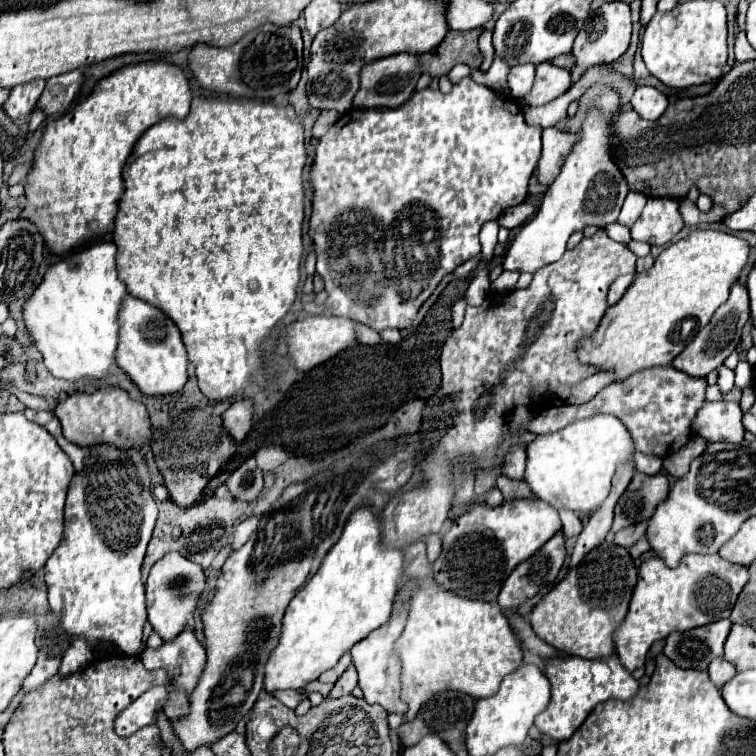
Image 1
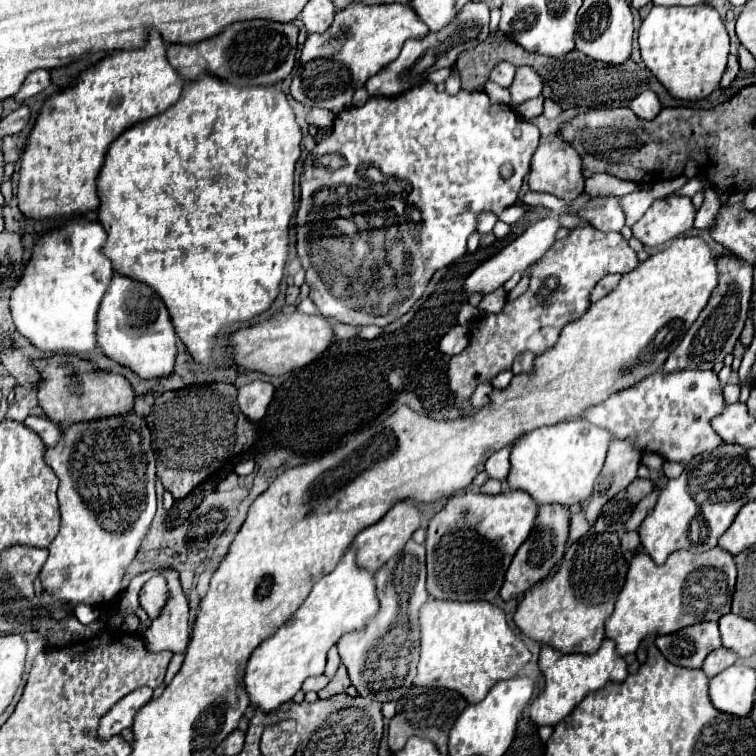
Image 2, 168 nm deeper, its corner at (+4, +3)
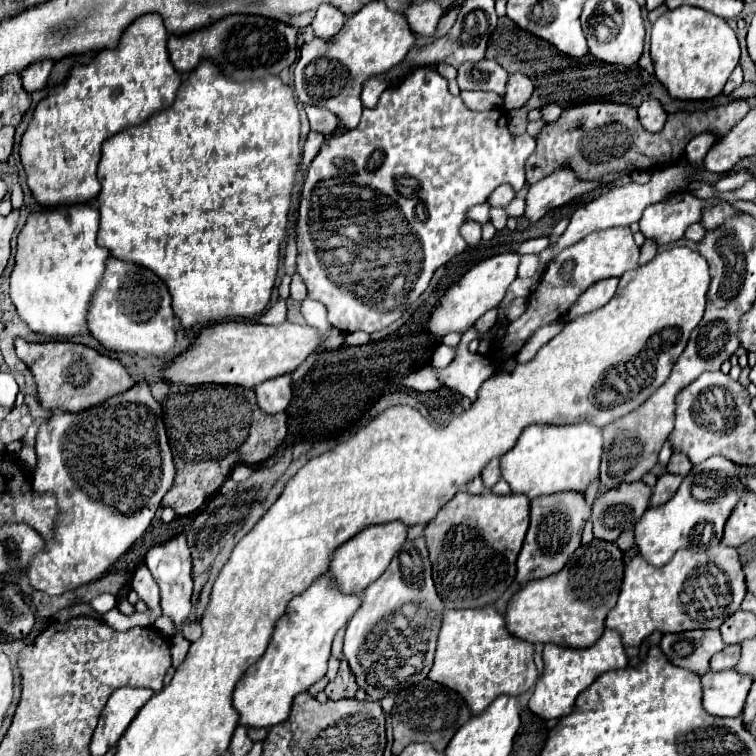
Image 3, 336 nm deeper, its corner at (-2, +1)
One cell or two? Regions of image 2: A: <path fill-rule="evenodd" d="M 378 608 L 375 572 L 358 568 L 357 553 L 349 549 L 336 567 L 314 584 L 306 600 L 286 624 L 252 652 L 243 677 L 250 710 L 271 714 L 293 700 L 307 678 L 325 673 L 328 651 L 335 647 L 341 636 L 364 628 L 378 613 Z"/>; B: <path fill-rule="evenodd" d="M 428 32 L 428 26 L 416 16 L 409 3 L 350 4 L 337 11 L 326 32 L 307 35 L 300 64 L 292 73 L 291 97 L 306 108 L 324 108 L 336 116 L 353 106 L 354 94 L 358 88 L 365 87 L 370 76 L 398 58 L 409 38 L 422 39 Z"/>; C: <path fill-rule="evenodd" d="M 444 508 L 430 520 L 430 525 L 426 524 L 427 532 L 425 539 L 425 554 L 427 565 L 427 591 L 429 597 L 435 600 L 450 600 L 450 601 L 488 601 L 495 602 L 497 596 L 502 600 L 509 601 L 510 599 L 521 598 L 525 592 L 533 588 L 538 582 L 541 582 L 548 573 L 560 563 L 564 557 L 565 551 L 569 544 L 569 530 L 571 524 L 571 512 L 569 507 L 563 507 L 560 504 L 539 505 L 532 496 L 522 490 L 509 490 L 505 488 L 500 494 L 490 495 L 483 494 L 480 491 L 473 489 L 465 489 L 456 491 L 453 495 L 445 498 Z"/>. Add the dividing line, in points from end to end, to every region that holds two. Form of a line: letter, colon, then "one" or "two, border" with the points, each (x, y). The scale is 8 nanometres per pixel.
A: one
B: one
C: two, border (539, 505), (533, 526), (513, 553), (510, 563), (506, 568), (499, 589), (499, 595)

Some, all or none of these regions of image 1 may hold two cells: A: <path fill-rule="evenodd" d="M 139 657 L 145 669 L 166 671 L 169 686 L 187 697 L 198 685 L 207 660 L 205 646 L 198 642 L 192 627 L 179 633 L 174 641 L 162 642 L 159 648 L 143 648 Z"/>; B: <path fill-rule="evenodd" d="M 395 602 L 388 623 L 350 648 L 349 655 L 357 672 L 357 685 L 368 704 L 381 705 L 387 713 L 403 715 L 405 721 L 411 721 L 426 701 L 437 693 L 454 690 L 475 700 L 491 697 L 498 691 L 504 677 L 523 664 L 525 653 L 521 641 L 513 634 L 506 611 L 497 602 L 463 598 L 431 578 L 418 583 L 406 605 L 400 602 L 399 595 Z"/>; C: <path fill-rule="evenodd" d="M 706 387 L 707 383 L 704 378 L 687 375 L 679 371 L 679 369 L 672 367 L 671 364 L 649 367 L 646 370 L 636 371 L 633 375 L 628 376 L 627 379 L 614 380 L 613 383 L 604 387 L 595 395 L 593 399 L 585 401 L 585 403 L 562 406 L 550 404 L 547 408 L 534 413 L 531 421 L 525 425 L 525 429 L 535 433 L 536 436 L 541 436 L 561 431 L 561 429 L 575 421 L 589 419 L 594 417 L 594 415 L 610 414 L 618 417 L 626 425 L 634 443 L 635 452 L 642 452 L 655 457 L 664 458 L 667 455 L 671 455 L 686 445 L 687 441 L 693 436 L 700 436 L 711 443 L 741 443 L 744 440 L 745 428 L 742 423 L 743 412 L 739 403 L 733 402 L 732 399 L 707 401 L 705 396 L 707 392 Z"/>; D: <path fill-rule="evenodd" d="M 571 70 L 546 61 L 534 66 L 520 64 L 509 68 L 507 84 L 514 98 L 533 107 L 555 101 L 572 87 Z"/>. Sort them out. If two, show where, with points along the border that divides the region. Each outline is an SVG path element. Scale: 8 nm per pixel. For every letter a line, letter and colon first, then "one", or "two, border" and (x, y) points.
A: one
B: two, border (406, 605), (405, 625), (393, 643), (400, 667), (399, 695), (407, 707), (404, 715)
C: two, border (705, 399), (690, 423), (693, 435)
D: two, border (536, 66), (533, 84), (522, 100)

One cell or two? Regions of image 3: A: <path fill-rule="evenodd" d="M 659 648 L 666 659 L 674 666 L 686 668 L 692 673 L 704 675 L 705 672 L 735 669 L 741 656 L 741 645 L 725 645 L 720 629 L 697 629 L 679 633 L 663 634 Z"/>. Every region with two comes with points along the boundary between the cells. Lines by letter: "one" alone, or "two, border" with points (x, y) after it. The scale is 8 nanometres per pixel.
A: two, border (725, 645), (709, 660), (709, 668), (711, 670)

